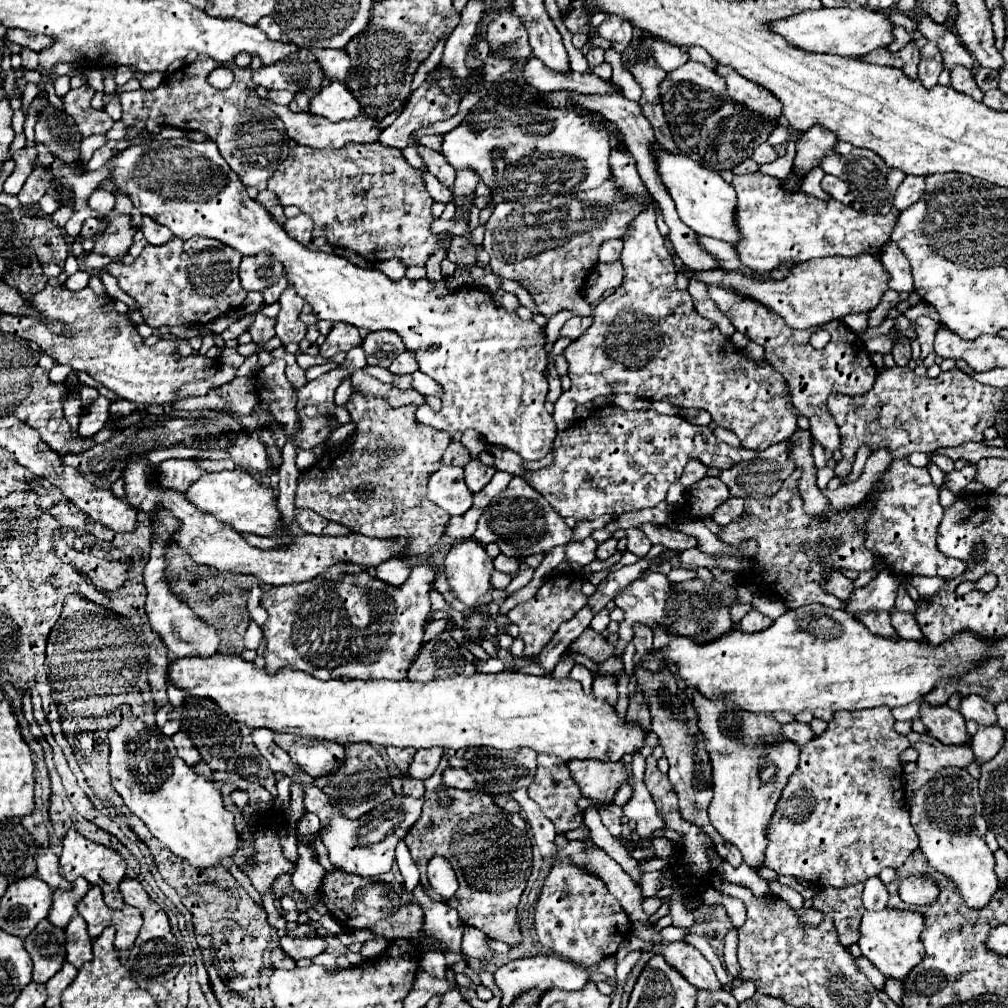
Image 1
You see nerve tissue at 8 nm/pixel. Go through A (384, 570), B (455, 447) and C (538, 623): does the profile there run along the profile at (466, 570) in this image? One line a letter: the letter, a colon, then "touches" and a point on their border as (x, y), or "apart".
A: apart
B: apart
C: apart

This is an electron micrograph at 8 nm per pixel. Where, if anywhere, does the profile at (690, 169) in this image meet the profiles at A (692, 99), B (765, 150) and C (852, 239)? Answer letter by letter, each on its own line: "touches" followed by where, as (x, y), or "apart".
A: touches (698, 162)
B: apart
C: touches (735, 213)

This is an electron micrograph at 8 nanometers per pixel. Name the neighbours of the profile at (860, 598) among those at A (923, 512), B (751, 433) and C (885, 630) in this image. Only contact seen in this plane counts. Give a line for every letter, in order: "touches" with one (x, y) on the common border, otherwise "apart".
A: touches (893, 571)
B: apart
C: touches (871, 611)

